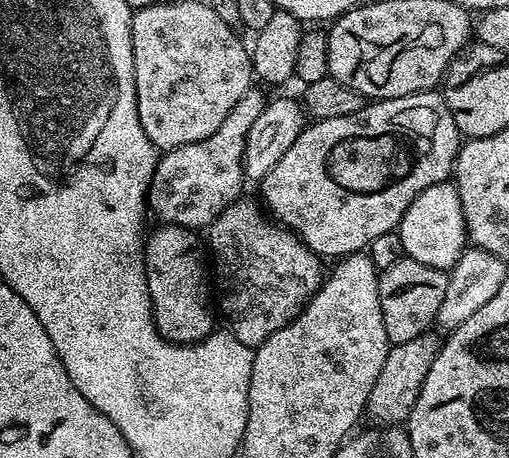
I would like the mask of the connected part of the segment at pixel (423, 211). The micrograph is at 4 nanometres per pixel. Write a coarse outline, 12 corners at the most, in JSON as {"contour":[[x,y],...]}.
{"contour":[[454,183],[409,202],[397,229],[406,259],[442,272],[469,244]]}

